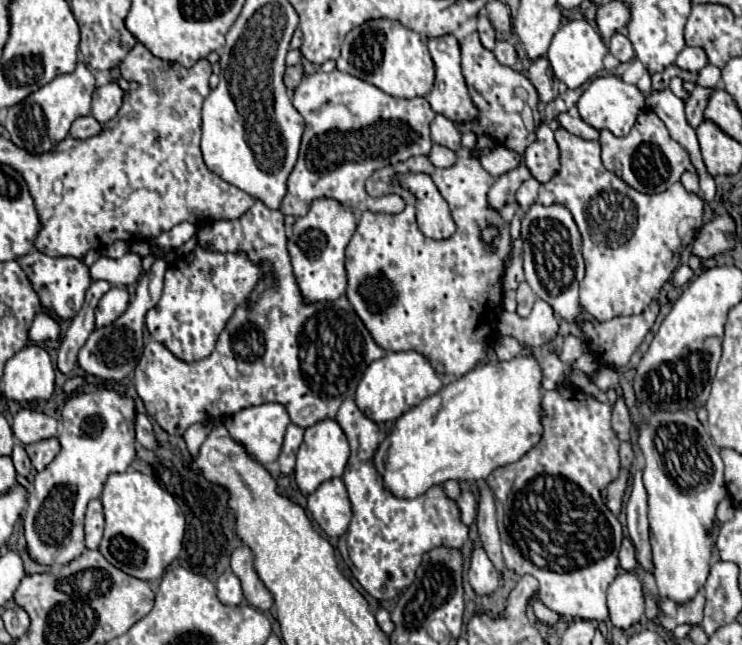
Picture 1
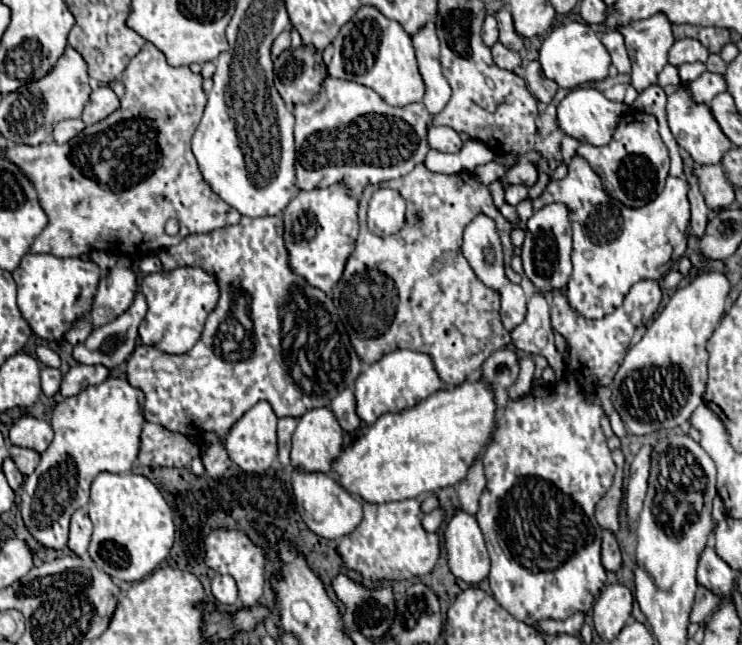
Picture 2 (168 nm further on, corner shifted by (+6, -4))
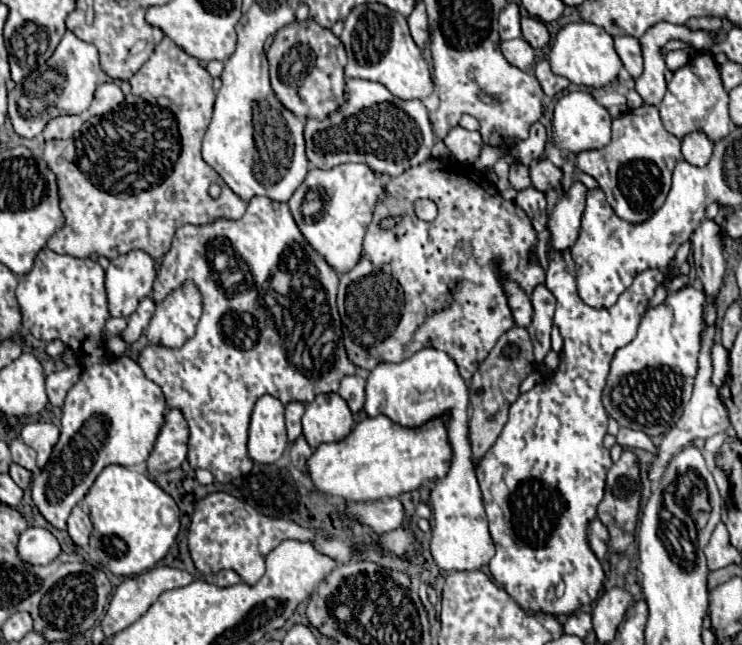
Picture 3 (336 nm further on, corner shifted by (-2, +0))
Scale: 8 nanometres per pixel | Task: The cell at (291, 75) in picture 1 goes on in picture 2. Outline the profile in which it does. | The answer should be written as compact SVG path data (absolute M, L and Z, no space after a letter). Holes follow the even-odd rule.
M309 48L287 50L275 58L275 86L287 106L311 102L327 70L321 54Z

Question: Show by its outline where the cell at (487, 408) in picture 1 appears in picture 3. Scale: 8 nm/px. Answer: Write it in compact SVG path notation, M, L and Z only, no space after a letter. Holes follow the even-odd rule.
M385 416L361 420L341 442L321 444L307 460L307 476L313 486L347 502L373 502L417 490L425 480L443 478L449 472L449 440L445 418L435 418L421 428L403 428Z

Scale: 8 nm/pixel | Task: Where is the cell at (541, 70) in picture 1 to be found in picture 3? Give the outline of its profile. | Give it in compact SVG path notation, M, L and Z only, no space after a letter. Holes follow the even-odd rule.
M541 60L541 62L535 66L535 76L537 76L537 80L539 80L539 84L541 84L541 88L543 88L543 92L545 92L547 96L555 96L555 94L568 88L570 85L569 80L561 76L555 76L555 74L551 72L551 66L549 66L547 60Z

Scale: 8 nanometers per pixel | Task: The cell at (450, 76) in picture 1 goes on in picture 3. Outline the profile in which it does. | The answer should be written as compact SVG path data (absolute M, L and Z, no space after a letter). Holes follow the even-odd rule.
M423 2L415 4L407 22L409 22L409 30L411 30L415 44L419 48L425 48L427 42L429 42L429 32L427 32L427 18L425 18L425 4Z

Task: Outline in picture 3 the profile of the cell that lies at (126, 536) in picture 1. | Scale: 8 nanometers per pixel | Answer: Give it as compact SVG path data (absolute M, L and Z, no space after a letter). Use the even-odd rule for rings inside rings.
M119 464L105 466L79 504L93 522L89 558L117 576L135 576L153 568L180 530L181 513L173 498L145 474Z

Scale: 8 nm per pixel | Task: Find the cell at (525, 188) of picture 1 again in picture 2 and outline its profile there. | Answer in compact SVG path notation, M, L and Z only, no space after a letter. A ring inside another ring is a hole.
M509 186L507 190L505 190L505 200L509 202L509 204L519 204L521 200L527 200L527 196L529 196L529 192L527 192L527 188L525 186Z

